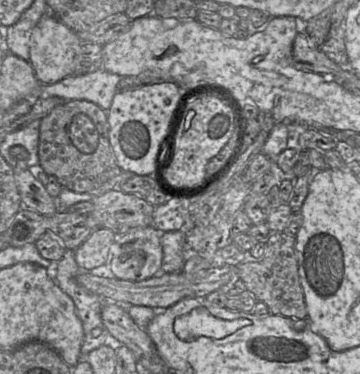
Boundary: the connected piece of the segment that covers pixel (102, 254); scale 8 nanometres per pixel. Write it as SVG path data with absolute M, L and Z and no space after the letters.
M97 228L74 250L75 261L82 269L94 269L107 263L116 234L108 228Z

